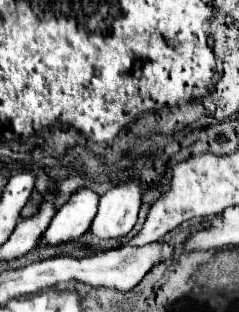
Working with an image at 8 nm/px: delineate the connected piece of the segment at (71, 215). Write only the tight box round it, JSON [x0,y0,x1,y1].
[40,187,100,247]

